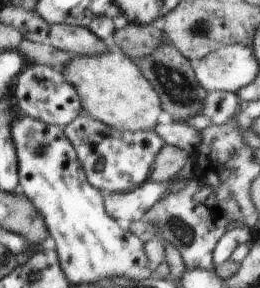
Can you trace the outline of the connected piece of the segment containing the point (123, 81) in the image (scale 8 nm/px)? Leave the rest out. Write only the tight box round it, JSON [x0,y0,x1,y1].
[62,51,164,132]

